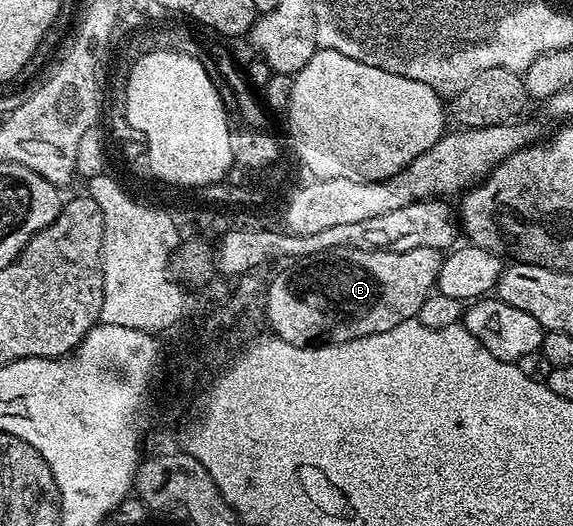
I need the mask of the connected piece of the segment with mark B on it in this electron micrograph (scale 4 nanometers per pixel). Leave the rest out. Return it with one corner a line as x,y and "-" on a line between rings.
340,247
330,251
324,251
322,254
316,254
305,260
299,261
297,264
290,264
279,269
272,280
271,284
264,293
264,302
266,300
266,322
271,326
273,337
284,340
293,346
316,346
319,344
333,344
335,342
351,342
357,338
364,336
372,336
376,332
388,332
392,328
396,328
396,324
404,324
410,318
417,318
420,308
424,305
427,298
435,293
438,285
438,277
440,276
440,264
442,263
443,251
436,248
415,248
406,252
390,251
390,250
361,250
354,247

